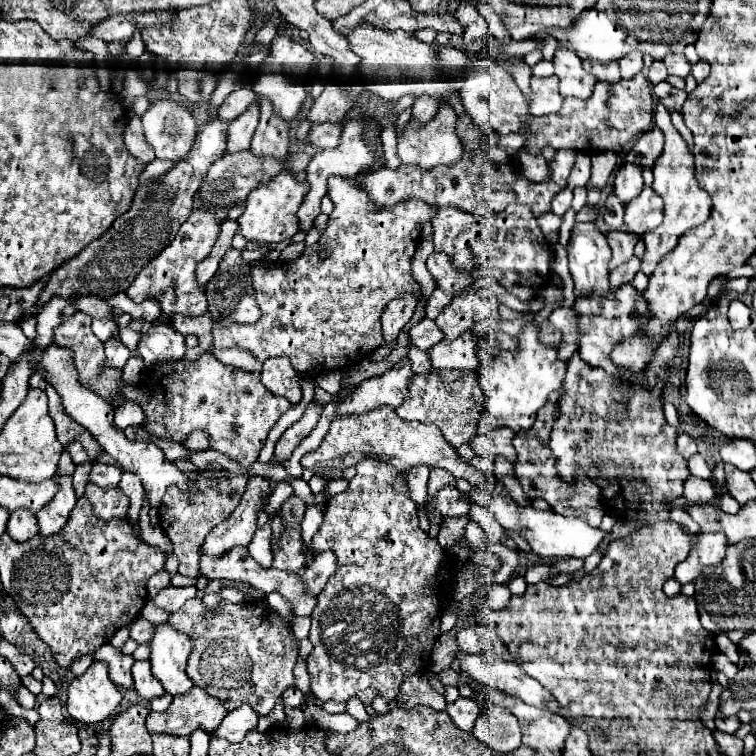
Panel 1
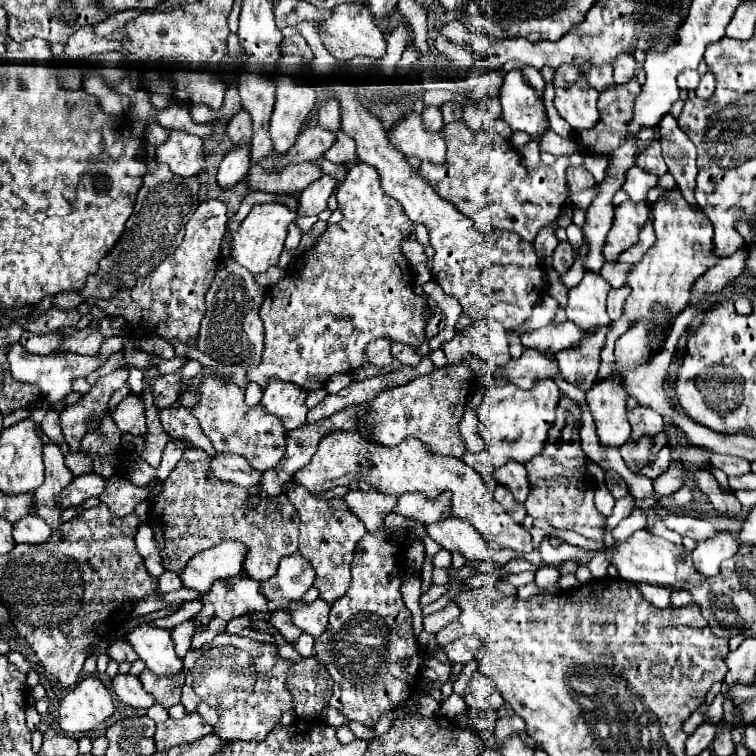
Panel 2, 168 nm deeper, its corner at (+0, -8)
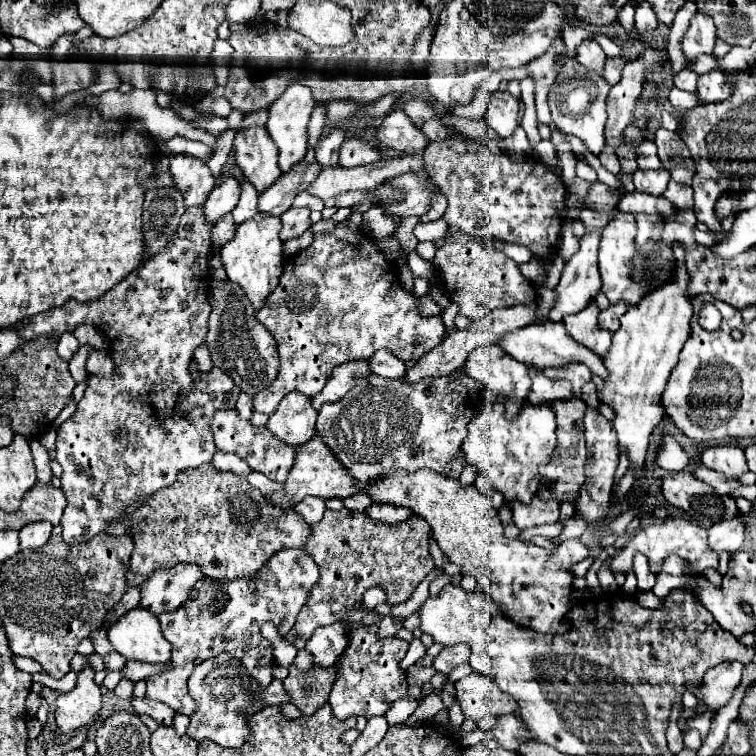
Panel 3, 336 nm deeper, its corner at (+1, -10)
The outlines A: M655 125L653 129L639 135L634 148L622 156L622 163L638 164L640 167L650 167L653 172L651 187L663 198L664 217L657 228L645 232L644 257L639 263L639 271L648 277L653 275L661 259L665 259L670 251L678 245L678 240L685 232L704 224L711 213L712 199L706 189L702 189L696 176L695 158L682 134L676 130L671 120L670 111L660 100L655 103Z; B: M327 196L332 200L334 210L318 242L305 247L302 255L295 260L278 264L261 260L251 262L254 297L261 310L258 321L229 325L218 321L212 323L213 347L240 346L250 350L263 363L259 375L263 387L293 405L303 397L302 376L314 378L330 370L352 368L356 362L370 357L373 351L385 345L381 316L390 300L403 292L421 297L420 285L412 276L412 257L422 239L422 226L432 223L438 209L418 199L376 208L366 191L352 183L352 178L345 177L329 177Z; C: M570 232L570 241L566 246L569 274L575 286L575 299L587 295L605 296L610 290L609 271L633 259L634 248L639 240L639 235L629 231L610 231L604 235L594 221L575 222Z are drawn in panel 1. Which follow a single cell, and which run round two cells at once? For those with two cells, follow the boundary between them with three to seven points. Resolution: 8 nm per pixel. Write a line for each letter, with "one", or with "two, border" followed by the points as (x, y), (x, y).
A: two, border (654, 126), (662, 133), (663, 144), (652, 168)
B: two, border (263, 363), (272, 356), (285, 356), (301, 376)
C: two, border (605, 235), (610, 249), (609, 270)

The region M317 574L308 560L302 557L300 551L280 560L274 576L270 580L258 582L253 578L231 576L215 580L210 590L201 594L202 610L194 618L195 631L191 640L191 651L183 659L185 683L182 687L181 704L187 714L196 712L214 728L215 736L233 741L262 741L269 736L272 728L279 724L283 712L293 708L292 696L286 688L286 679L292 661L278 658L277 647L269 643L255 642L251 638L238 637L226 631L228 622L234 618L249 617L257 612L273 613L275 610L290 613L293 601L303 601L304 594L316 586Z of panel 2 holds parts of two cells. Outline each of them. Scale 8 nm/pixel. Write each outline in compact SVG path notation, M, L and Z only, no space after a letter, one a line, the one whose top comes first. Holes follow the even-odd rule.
M300 551L280 560L274 576L270 580L258 582L253 578L231 576L225 579L215 580L210 590L201 594L202 610L194 618L195 631L191 640L191 651L203 648L205 644L212 642L215 636L226 631L228 622L234 618L249 617L257 612L273 613L275 610L290 613L293 601L303 601L304 594L310 588L316 586L317 574L308 560L302 557Z
M222 631L203 648L185 655L181 704L187 714L199 714L224 741L262 741L279 724L283 712L293 708L286 688L290 667L292 661L278 658L274 645Z

